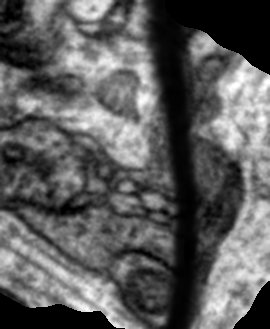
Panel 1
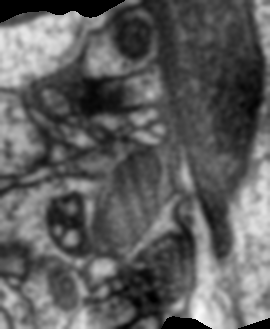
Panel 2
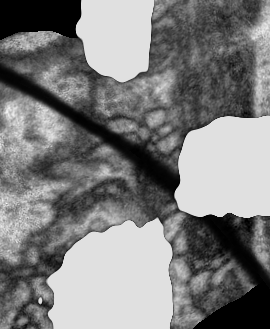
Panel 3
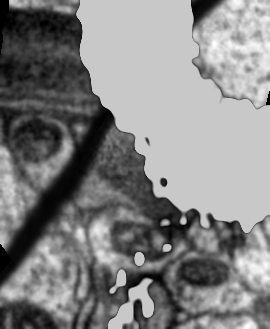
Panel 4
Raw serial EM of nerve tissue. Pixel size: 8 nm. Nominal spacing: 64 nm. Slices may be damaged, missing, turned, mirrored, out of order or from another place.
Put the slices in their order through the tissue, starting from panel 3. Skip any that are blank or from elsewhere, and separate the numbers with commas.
3, 1, 2, 4

